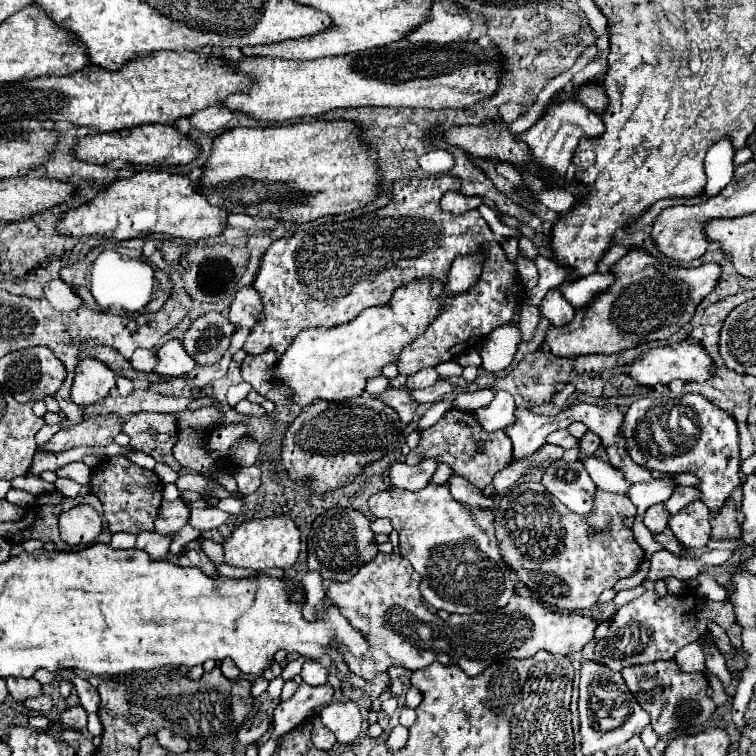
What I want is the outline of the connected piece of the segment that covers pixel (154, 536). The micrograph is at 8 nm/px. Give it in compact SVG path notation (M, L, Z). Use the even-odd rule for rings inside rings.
M141 532L141 536L137 536L135 548L145 550L149 554L149 558L153 558L153 560L159 560L159 558L167 556L169 544L173 538L175 538L175 534L173 536L161 536L159 532Z

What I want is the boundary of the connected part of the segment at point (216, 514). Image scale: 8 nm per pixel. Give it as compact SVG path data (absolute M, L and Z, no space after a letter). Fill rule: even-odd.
M193 508L191 510L191 520L189 524L199 528L199 530L211 530L211 528L219 528L221 524L227 522L231 514L219 510L219 508Z

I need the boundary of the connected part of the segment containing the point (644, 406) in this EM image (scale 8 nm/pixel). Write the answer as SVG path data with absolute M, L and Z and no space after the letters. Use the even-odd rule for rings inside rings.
M695 394L695 406L681 404L679 400L671 398L641 398L635 400L623 418L621 436L625 438L625 450L631 460L643 468L659 470L665 474L679 474L679 472L695 472L699 476L697 488L703 492L703 502L711 512L723 506L725 498L737 488L739 482L739 434L735 420L721 408L713 406L701 394Z

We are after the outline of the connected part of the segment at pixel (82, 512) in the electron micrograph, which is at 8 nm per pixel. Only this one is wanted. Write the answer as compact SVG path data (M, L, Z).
M77 504L69 512L59 514L61 540L69 546L91 544L101 532L101 516L89 504Z

